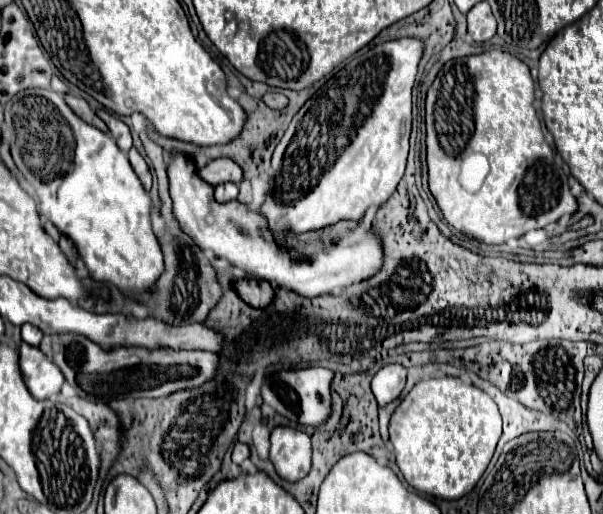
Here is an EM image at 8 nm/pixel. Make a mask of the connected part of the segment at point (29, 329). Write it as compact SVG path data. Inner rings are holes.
M25 323L25 325L21 325L21 339L27 341L29 345L39 345L43 339L43 333L35 325Z

